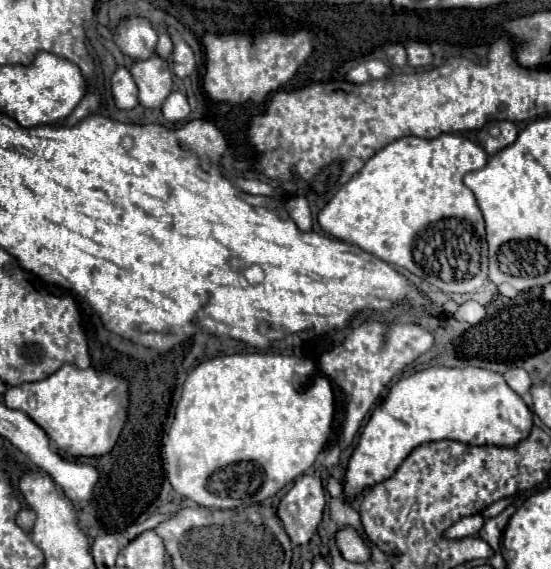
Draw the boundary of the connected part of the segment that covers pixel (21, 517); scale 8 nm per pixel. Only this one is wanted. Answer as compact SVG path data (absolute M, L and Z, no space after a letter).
M30 508L20 510L18 516L16 516L16 524L18 524L22 530L26 530L26 532L30 532L30 528L34 526L34 520L36 520L36 516L34 516L34 512L32 512Z

